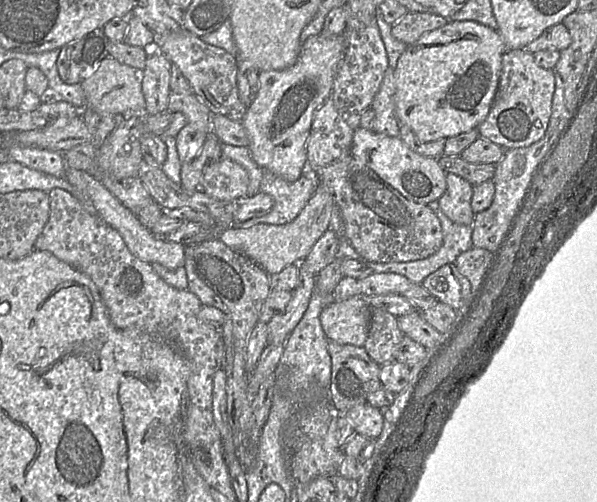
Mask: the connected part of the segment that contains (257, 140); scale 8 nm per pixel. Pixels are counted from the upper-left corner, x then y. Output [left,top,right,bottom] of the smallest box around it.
[242,34,345,181]

